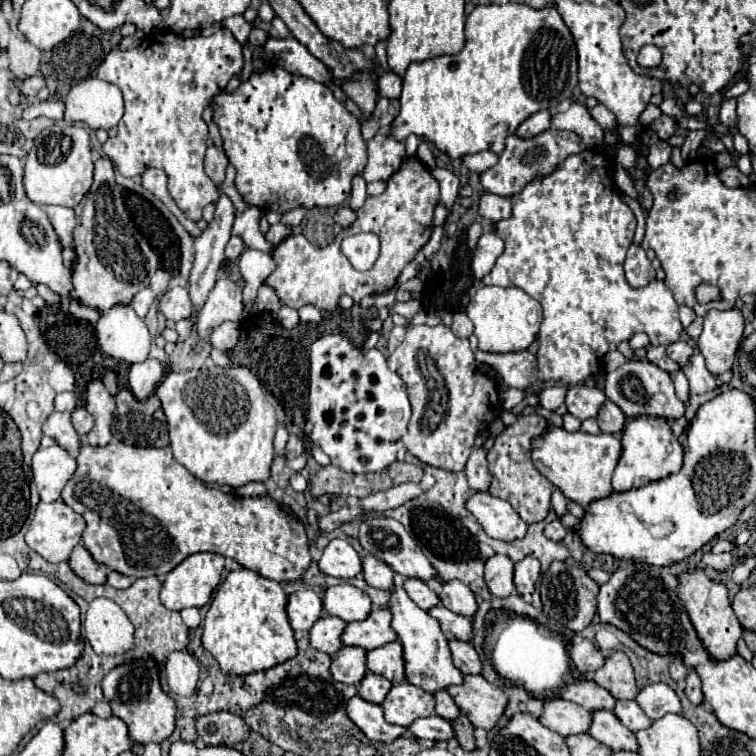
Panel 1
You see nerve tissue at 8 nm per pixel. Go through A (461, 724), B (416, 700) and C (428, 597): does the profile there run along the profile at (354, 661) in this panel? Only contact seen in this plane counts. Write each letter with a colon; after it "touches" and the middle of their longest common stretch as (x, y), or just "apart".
A: apart
B: apart
C: apart

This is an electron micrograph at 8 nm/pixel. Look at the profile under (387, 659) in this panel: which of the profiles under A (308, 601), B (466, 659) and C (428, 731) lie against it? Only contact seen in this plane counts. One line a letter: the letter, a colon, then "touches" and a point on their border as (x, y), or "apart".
A: apart
B: apart
C: apart

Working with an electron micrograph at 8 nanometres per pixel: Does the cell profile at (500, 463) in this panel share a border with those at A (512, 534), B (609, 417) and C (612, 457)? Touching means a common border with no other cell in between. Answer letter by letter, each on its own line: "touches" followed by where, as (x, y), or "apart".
A: touches (511, 506)
B: apart
C: touches (535, 466)

